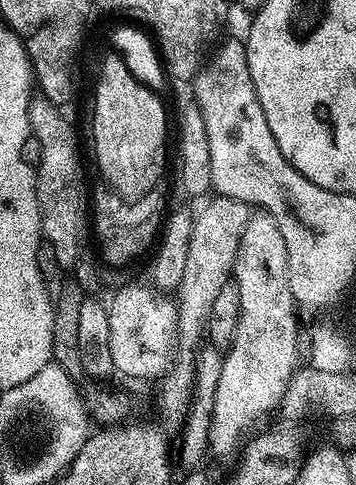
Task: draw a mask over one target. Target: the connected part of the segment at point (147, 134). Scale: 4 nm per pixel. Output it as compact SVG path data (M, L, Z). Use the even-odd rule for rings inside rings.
M107 52L97 69L97 86L93 89L93 153L108 184L122 197L136 199L156 190L157 180L165 173L165 105L156 92L148 89L127 69L120 55Z

